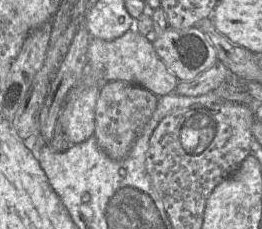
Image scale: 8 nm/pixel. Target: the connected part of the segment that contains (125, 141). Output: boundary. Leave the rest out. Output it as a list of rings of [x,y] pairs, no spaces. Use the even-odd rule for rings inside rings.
[[[114,80],[99,91],[95,109],[94,137],[101,150],[112,160],[121,160],[130,152],[136,138],[152,117],[159,97],[136,84]]]

